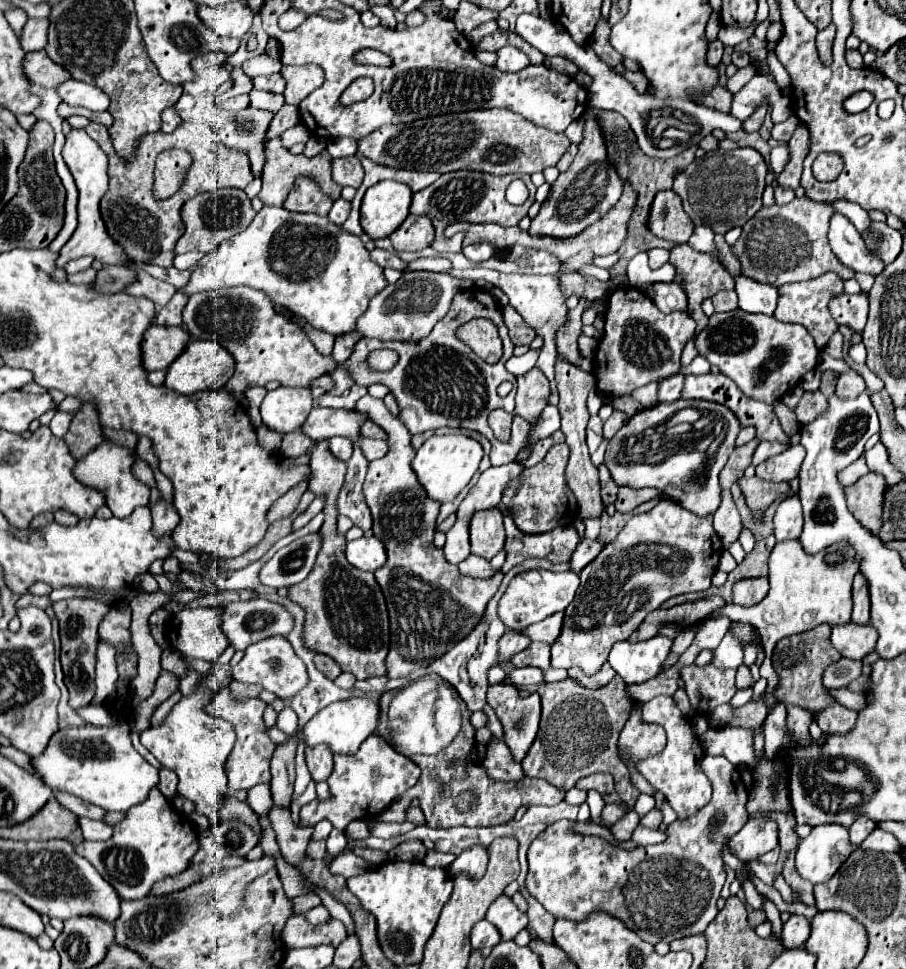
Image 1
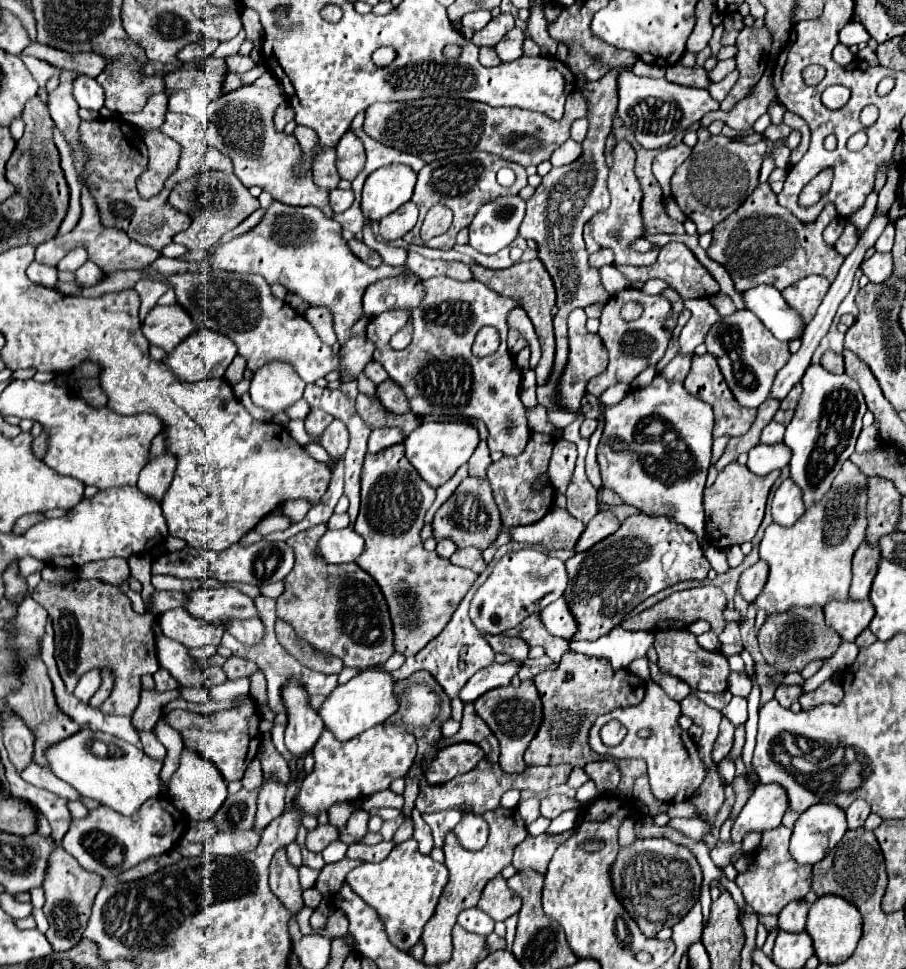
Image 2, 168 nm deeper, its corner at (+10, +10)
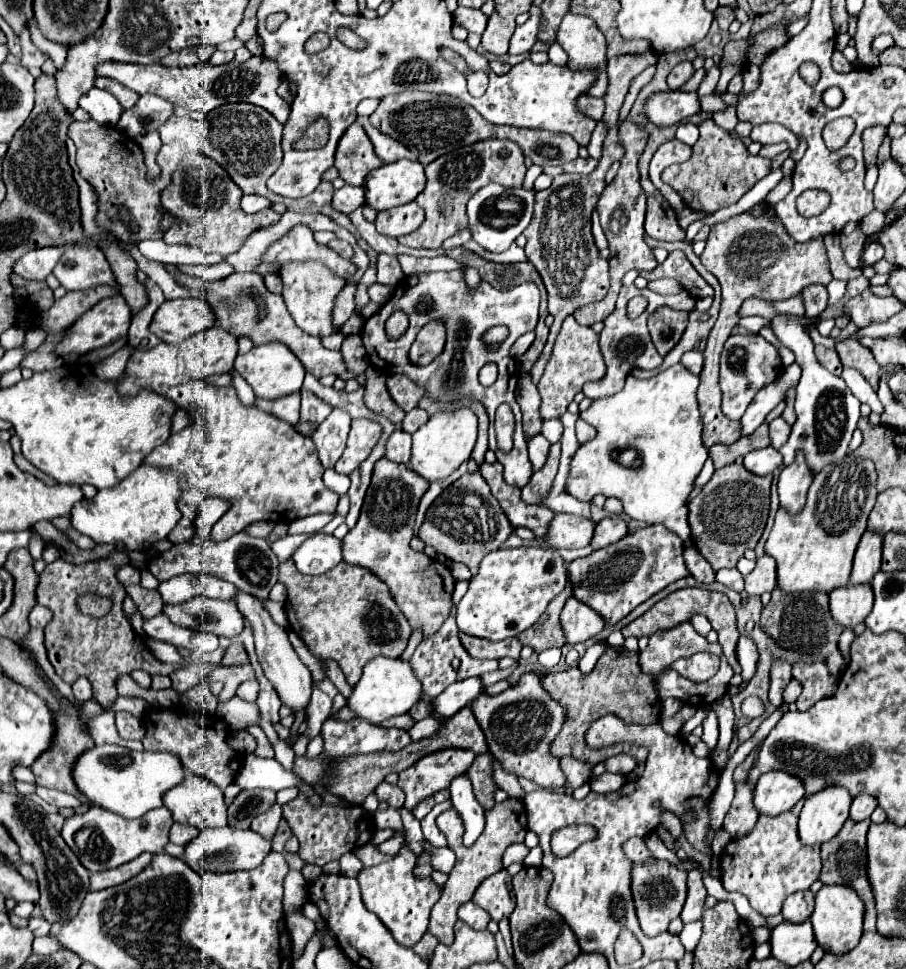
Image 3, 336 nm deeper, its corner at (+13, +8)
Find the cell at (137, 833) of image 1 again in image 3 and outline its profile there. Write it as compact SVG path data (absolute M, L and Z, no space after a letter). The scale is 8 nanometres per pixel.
M91 806L85 814L75 814L67 818L61 836L65 834L63 840L89 872L103 872L127 864L143 852L161 854L169 842L171 826L173 826L173 818L165 806L149 810L149 814L137 820L125 820L105 808Z

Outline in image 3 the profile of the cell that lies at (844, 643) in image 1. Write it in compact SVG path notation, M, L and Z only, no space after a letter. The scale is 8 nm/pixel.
M843 586L829 594L829 610L835 622L843 628L855 628L865 622L873 610L871 586Z

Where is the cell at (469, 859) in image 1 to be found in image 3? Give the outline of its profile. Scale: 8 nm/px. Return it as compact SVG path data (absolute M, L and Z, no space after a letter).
M465 774L457 776L451 782L449 790L451 790L453 808L459 814L459 818L463 820L463 828L465 828L463 844L471 846L481 836L481 832L485 828L485 812L483 812L481 804L475 800L471 782L465 778Z

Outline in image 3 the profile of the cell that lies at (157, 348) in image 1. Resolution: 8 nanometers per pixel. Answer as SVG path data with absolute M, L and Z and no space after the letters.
M197 298L167 300L153 316L151 332L167 344L181 344L185 338L215 326L213 312Z

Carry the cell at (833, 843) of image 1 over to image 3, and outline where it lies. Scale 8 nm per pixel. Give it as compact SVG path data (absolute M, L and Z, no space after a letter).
M831 786L813 794L803 804L799 814L799 840L805 846L823 844L837 836L845 820L849 818L851 796L841 786Z

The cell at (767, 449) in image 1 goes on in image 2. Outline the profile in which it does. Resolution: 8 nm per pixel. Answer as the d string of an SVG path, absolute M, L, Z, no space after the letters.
M770 422L770 424L762 430L760 442L762 442L762 444L778 444L778 442L782 442L782 438L784 438L784 430L786 430L784 424Z

